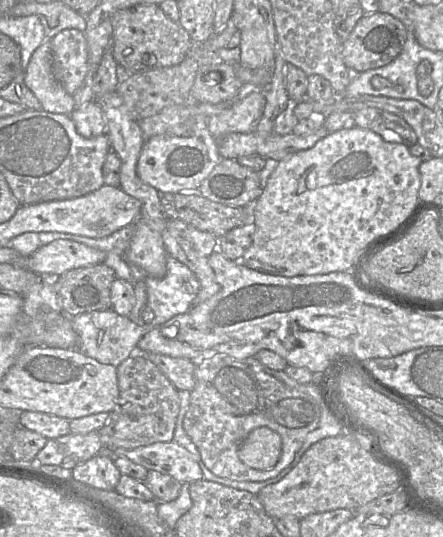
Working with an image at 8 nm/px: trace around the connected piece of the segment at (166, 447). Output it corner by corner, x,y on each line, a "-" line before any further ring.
174,441
156,442
134,449
117,448
115,456
125,456
148,470
168,474
180,483
192,483
204,478
192,454

